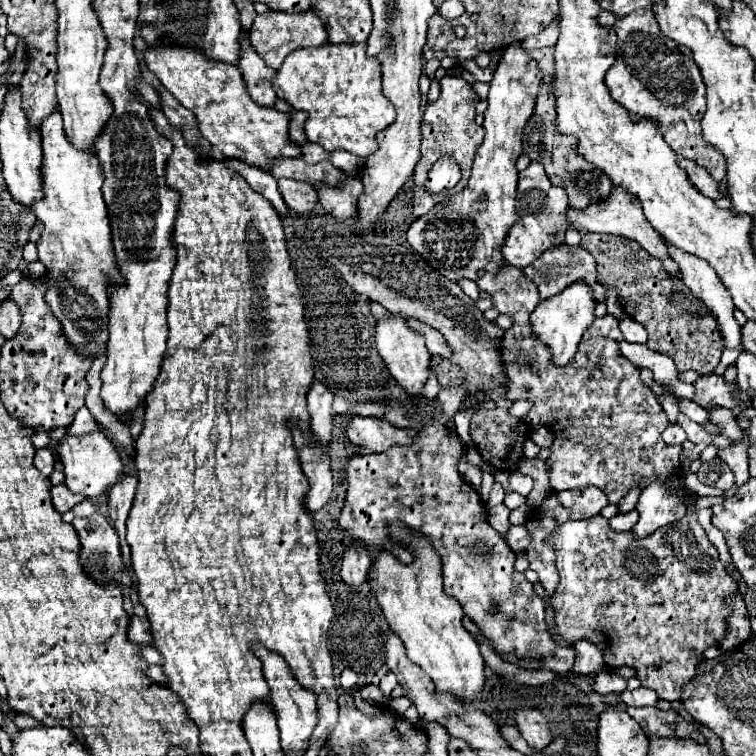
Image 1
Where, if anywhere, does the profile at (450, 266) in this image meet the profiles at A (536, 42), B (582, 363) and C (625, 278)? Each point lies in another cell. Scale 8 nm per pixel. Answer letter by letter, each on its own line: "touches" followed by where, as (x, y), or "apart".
A: touches (523, 47)
B: touches (490, 273)
C: apart

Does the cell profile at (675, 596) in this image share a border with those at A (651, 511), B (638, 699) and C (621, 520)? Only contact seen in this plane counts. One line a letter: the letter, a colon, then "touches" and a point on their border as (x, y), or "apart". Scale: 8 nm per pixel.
A: touches (657, 529)
B: touches (651, 690)
C: touches (616, 530)

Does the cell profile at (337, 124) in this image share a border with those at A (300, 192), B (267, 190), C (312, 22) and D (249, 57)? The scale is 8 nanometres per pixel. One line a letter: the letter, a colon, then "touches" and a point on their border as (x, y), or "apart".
A: apart
B: apart
C: touches (298, 48)
D: touches (272, 85)

